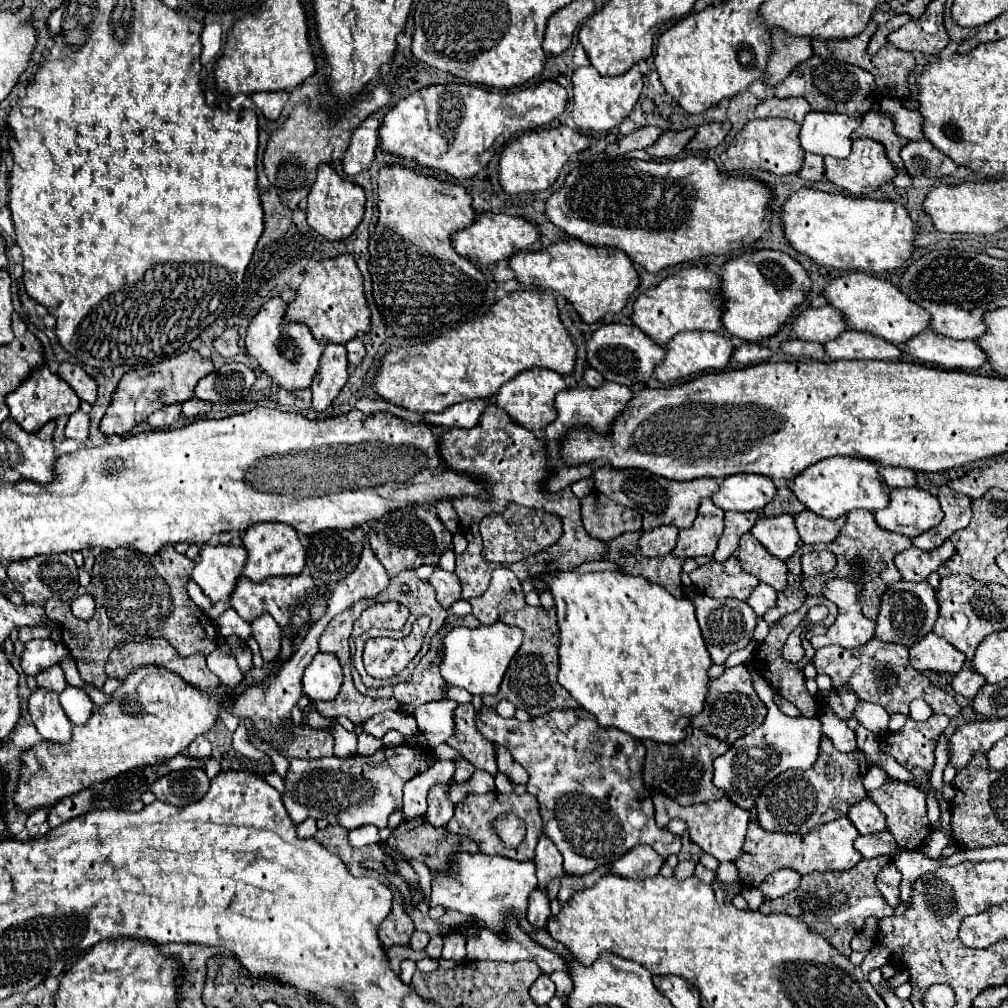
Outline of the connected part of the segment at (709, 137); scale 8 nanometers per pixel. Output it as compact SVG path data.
M723 121L723 123L707 123L697 127L697 135L691 139L691 143L687 145L687 149L691 147L693 151L705 151L705 149L713 149L717 145L721 145L727 137L727 133L731 131L731 121Z

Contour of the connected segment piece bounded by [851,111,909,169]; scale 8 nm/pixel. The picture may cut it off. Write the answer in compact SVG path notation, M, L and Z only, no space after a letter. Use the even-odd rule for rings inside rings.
M869 111L867 115L863 115L863 123L853 131L851 135L853 139L859 139L859 137L869 137L869 139L875 139L879 141L885 151L887 151L887 157L891 159L891 163L897 167L897 169L903 169L901 165L901 159L899 159L899 151L909 143L905 137L899 137L895 131L893 131L893 121L877 111Z

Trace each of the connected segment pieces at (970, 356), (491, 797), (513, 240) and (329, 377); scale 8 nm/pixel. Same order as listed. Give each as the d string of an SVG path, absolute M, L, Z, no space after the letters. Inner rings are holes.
M931 329L911 337L901 349L905 355L911 355L921 363L949 371L975 371L987 361L987 355L975 341L953 341L935 335Z
M491 791L491 793L483 793L483 795L471 795L471 799L463 799L463 803L455 805L455 815L447 823L445 831L473 839L479 845L481 853L501 855L501 857L509 857L509 859L517 859L517 861L529 861L535 855L533 851L535 851L535 845L539 841L539 833L543 833L541 831L541 819L539 819L539 803L535 803L535 797L529 793L503 795L503 793ZM505 813L513 813L525 821L527 833L525 833L525 839L521 841L521 845L517 845L517 847L505 847L503 841L499 839L497 831L495 831L495 819L499 819Z
M477 213L473 225L455 231L451 235L451 245L455 247L455 251L459 255L463 255L465 259L469 259L471 263L475 263L477 267L485 267L491 263L497 263L501 259L509 259L513 253L527 249L527 251L535 251L541 249L541 241L537 235L537 229L533 223L525 221L523 217L513 217L513 215L505 215L505 213Z
M327 343L311 385L313 409L317 411L327 409L345 383L347 383L347 349L343 345Z

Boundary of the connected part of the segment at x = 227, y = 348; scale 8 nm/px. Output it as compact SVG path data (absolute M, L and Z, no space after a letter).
M225 329L221 337L215 339L215 349L225 359L233 359L239 353L239 333L235 329Z

